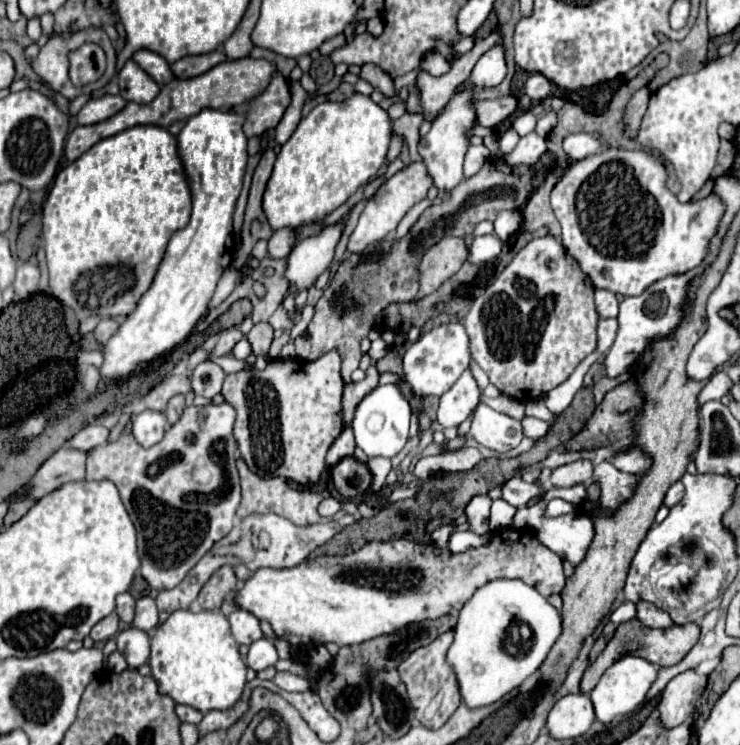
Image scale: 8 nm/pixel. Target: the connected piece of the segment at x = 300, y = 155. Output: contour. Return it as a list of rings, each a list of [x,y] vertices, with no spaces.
[[[354,94],[344,102],[322,102],[318,104],[296,128],[292,138],[282,146],[272,176],[266,184],[262,196],[262,212],[274,230],[290,228],[300,230],[306,224],[314,224],[324,220],[330,212],[342,206],[360,186],[364,186],[374,174],[378,174],[380,166],[386,160],[388,144],[392,136],[392,122],[388,120],[386,110],[374,104],[368,96]]]

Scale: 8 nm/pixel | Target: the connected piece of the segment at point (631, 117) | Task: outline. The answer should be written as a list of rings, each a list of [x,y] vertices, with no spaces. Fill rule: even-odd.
[[[640,88],[626,106],[626,114],[624,114],[624,122],[628,122],[626,134],[632,136],[632,138],[636,136],[636,132],[640,128],[640,122],[642,122],[642,116],[644,116],[644,112],[648,108],[648,98],[650,98],[650,90]]]

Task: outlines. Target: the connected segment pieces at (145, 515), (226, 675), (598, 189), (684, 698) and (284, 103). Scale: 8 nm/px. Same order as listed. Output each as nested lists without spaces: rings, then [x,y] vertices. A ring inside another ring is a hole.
[[[226,402],[220,406],[188,406],[182,418],[164,434],[162,442],[158,444],[142,448],[132,436],[132,424],[128,424],[116,442],[96,446],[88,456],[86,480],[110,480],[120,490],[120,498],[138,532],[138,556],[142,560],[140,572],[150,588],[170,590],[178,586],[188,570],[194,568],[196,562],[232,528],[236,508],[240,506],[236,440],[232,436],[234,418],[236,412]],[[174,508],[186,516],[182,520],[174,520]]]
[[[178,610],[156,628],[156,632],[150,638],[150,648],[152,652],[148,664],[152,668],[152,678],[156,680],[160,694],[170,696],[176,704],[186,704],[200,712],[210,712],[230,710],[240,700],[246,684],[246,664],[238,652],[238,644],[230,634],[228,618],[222,612]]]
[[[606,148],[604,152],[572,162],[556,182],[550,204],[562,226],[566,252],[580,264],[594,288],[610,290],[616,296],[640,296],[650,284],[670,274],[684,274],[696,268],[706,252],[724,208],[710,194],[706,200],[682,204],[666,186],[664,164],[648,150]]]
[[[694,670],[682,672],[676,678],[672,678],[668,682],[668,686],[664,688],[660,702],[656,706],[658,714],[660,714],[660,724],[664,728],[674,728],[680,726],[682,722],[690,720],[694,714],[694,706],[698,702],[698,698],[704,692],[708,678],[696,674]]]
[[[276,74],[272,78],[268,90],[256,98],[256,102],[248,102],[244,132],[246,136],[258,136],[264,134],[270,128],[276,128],[280,118],[284,116],[286,108],[290,104],[290,88],[282,74]]]

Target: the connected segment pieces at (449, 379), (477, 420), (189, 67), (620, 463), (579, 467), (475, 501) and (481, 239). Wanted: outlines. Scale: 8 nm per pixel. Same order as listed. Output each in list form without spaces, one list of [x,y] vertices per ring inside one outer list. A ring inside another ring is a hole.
[[[450,322],[430,332],[424,332],[414,344],[410,344],[402,360],[402,370],[404,370],[404,380],[412,388],[414,398],[424,400],[428,396],[440,398],[444,392],[448,392],[460,378],[460,374],[468,368],[468,364],[470,364],[470,348],[464,324]]]
[[[478,402],[472,414],[472,426],[470,426],[470,436],[494,450],[494,452],[508,452],[520,444],[524,438],[520,430],[520,420],[514,420],[506,414],[500,414],[492,410],[488,404]]]
[[[212,50],[208,54],[198,54],[198,56],[184,56],[178,62],[172,64],[172,72],[176,78],[192,78],[200,76],[212,66],[220,64],[226,60],[226,54],[222,50]]]
[[[620,454],[620,458],[616,458],[614,466],[622,472],[642,474],[644,466],[648,466],[648,458],[644,458],[644,454]]]
[[[576,460],[572,464],[564,464],[556,470],[552,470],[550,482],[556,488],[570,488],[576,484],[586,484],[592,480],[592,462],[590,460]]]
[[[476,496],[470,500],[470,504],[466,506],[466,516],[468,522],[472,526],[472,530],[476,530],[476,534],[484,534],[488,532],[488,516],[490,516],[490,504],[492,500],[488,496]]]
[[[488,234],[488,236],[476,236],[474,244],[472,244],[472,252],[468,262],[472,264],[480,264],[480,262],[488,262],[492,258],[496,258],[502,250],[502,242],[498,236]]]

